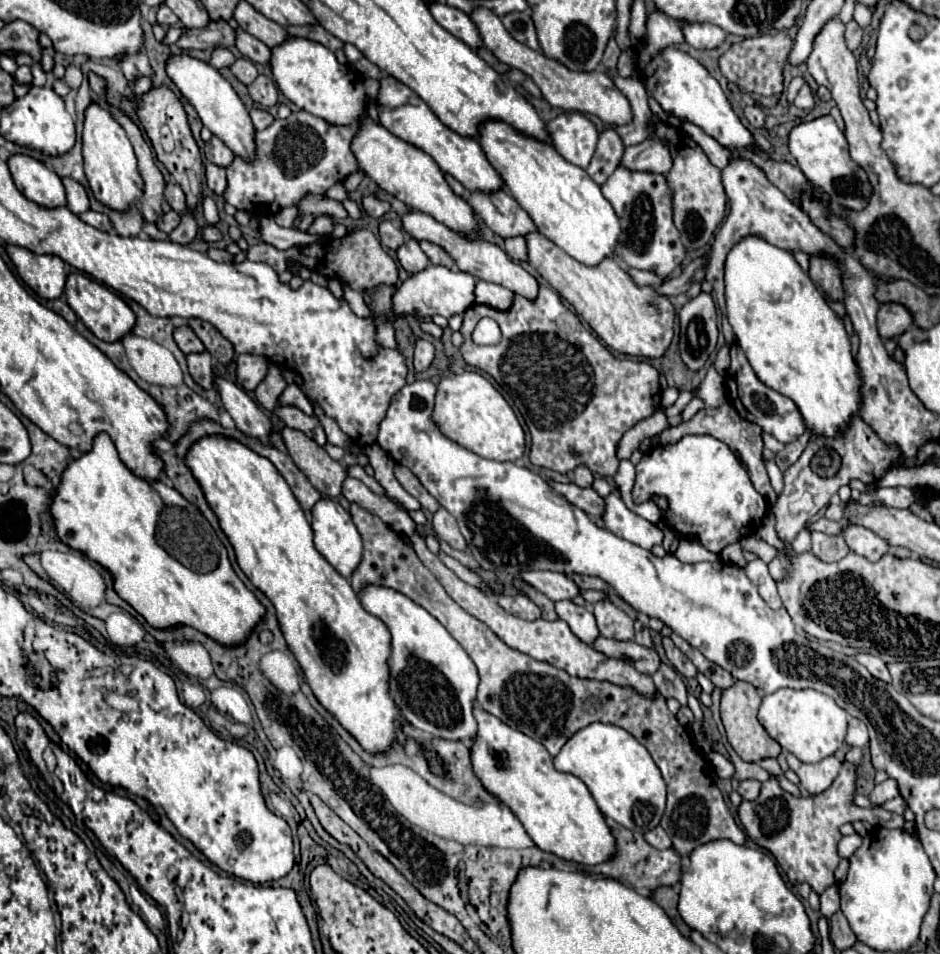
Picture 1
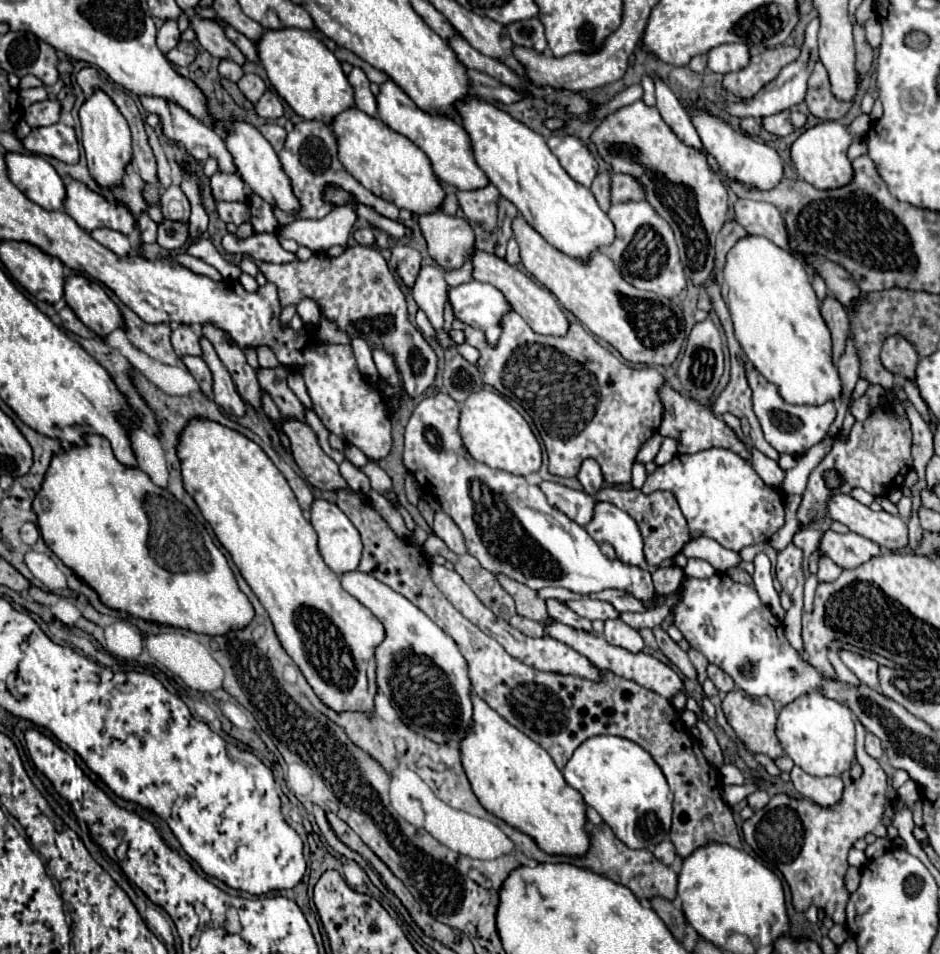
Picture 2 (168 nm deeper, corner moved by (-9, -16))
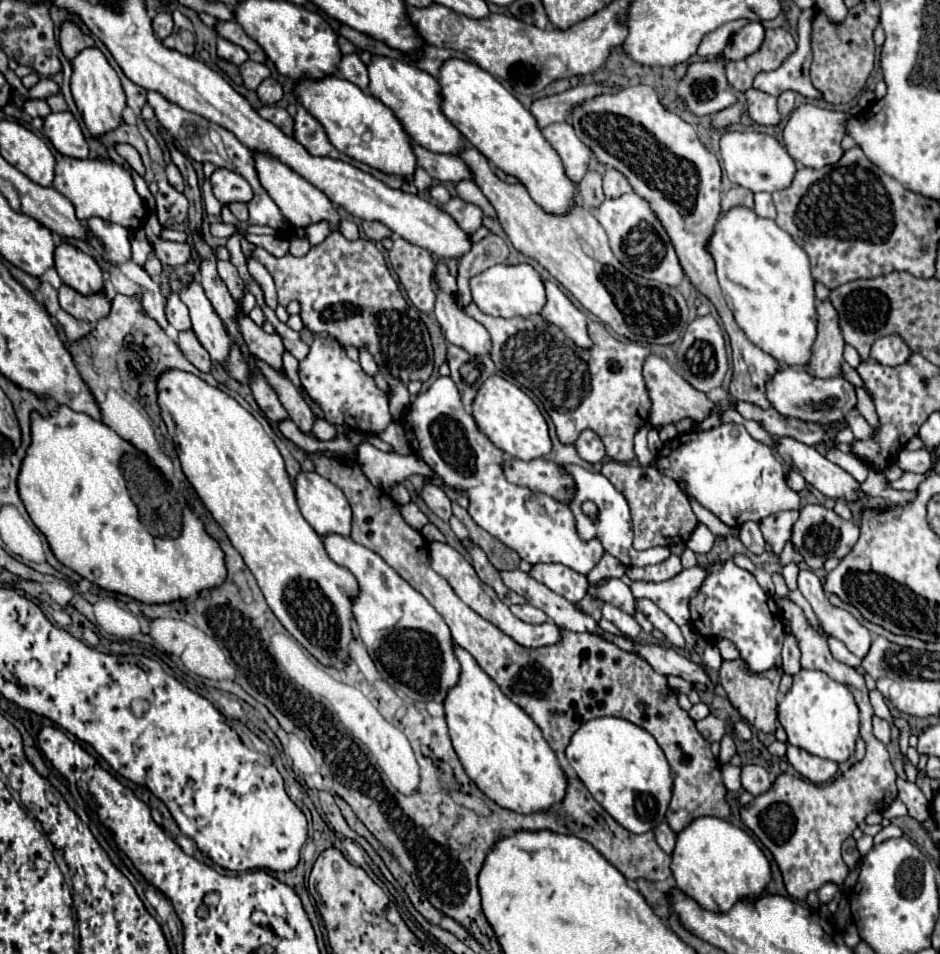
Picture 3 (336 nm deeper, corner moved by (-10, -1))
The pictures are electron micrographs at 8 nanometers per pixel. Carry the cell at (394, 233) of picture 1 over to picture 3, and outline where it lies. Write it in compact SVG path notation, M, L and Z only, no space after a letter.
M394 237L394 247L388 251L388 257L410 301L420 311L432 313L436 301L436 289L432 285L432 255L418 245L404 241L402 237Z

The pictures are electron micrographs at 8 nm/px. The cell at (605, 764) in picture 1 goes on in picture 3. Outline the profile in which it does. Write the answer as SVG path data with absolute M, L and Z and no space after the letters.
M620 717L590 719L572 735L566 757L592 797L628 831L646 833L664 821L672 797L672 771L646 729Z

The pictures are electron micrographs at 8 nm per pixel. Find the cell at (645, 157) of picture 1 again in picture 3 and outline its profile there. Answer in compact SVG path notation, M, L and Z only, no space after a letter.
M608 167L604 173L604 195L608 199L616 199L616 197L622 197L626 193L632 193L632 187L628 185L626 177L620 171Z

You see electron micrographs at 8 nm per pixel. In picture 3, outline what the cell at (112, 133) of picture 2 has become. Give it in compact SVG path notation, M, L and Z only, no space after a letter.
M86 47L72 59L72 95L76 107L88 127L88 131L96 137L104 131L110 131L122 123L122 111L126 107L126 95L120 83L120 77L108 63L106 55L98 47Z

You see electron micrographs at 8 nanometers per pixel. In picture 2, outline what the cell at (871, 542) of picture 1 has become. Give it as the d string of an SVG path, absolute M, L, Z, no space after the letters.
M827 530L823 536L823 548L809 556L809 570L813 574L817 572L817 558L821 554L833 558L833 562L837 562L841 568L857 568L869 562L871 558L881 556L881 548L859 534L837 534L833 530Z

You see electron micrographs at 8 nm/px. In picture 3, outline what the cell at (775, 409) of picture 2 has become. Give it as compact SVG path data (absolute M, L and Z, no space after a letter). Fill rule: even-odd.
M786 367L784 371L776 373L768 381L766 389L768 389L766 391L768 401L772 403L776 411L784 413L786 417L800 417L804 421L816 421L822 425L830 425L830 423L844 419L844 415L856 407L856 389L842 375L828 379L828 381L816 381L816 377L808 377L806 371L798 373ZM844 385L850 385L850 395L846 395Z

